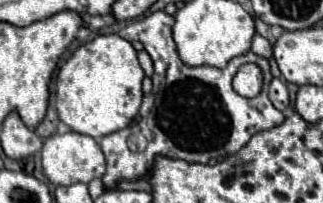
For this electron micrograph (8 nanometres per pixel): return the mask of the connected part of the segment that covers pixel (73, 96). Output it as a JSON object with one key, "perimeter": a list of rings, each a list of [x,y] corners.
{"perimeter":[[[108,34],[108,36],[96,36],[88,44],[82,44],[72,52],[72,56],[62,64],[56,76],[56,108],[60,120],[74,132],[92,136],[92,138],[102,138],[106,134],[112,134],[116,130],[126,128],[138,114],[140,102],[142,102],[142,78],[144,70],[138,64],[136,50],[132,44],[118,34]]]}

